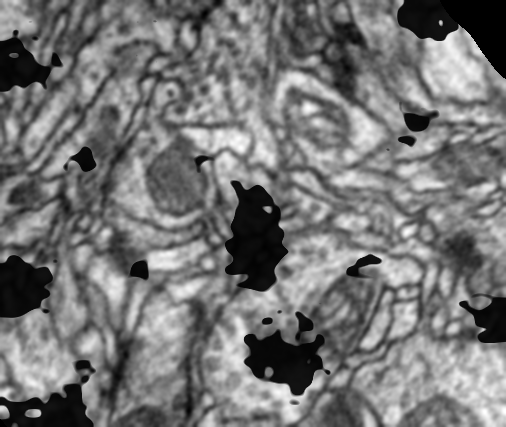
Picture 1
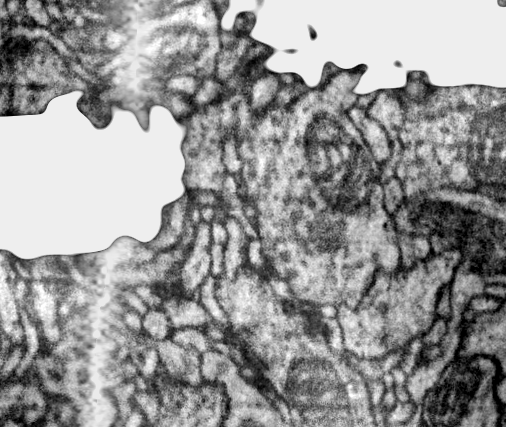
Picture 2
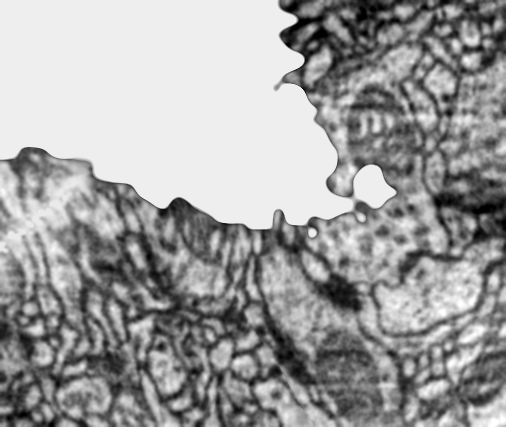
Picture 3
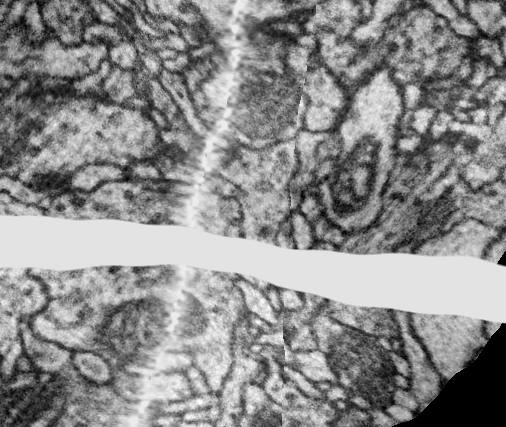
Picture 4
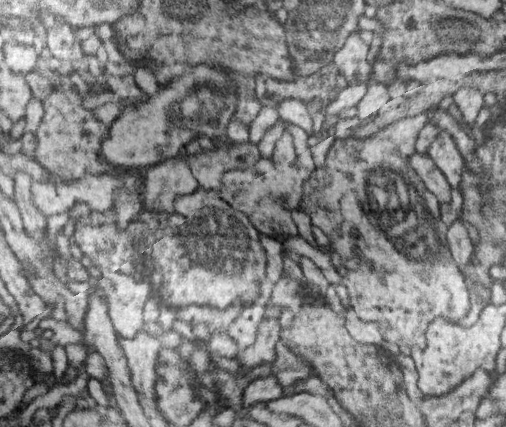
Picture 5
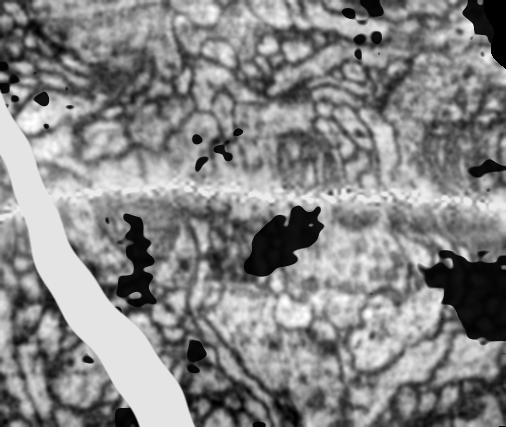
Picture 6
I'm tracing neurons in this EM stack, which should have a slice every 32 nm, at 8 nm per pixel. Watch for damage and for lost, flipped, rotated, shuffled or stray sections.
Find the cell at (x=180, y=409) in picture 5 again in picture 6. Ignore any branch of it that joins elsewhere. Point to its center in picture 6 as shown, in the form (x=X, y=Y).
(x=83, y=371)

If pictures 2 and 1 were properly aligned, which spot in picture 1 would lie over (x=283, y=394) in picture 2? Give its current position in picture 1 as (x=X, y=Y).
(x=113, y=422)

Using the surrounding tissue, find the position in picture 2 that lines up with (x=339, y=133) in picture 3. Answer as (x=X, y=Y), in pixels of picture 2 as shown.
(x=299, y=165)

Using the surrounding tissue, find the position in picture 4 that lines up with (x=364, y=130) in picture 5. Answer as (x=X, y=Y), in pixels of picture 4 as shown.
(x=241, y=337)

